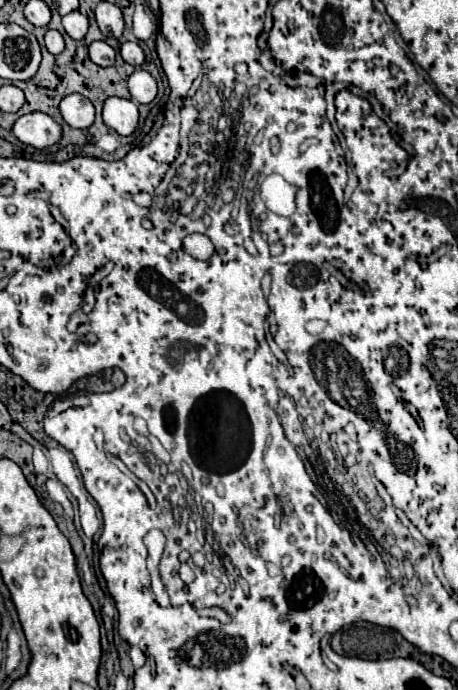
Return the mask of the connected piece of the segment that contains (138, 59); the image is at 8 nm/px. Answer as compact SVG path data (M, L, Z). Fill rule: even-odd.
M122 42L120 44L120 54L122 54L124 62L128 62L132 66L140 66L144 62L144 50L136 42Z

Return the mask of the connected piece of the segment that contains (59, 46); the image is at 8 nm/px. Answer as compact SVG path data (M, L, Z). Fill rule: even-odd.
M46 30L44 34L44 44L46 44L46 50L50 54L60 54L64 50L64 40L62 40L62 34L56 32L56 30Z

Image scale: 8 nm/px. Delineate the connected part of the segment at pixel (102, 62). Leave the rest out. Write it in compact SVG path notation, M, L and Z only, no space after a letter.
M92 42L88 46L88 56L98 66L112 66L116 52L106 42Z

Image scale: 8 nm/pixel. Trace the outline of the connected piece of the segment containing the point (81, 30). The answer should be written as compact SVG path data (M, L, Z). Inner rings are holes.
M74 10L66 16L62 16L62 26L70 38L82 40L84 34L88 32L88 18L84 14L80 14L78 10Z

